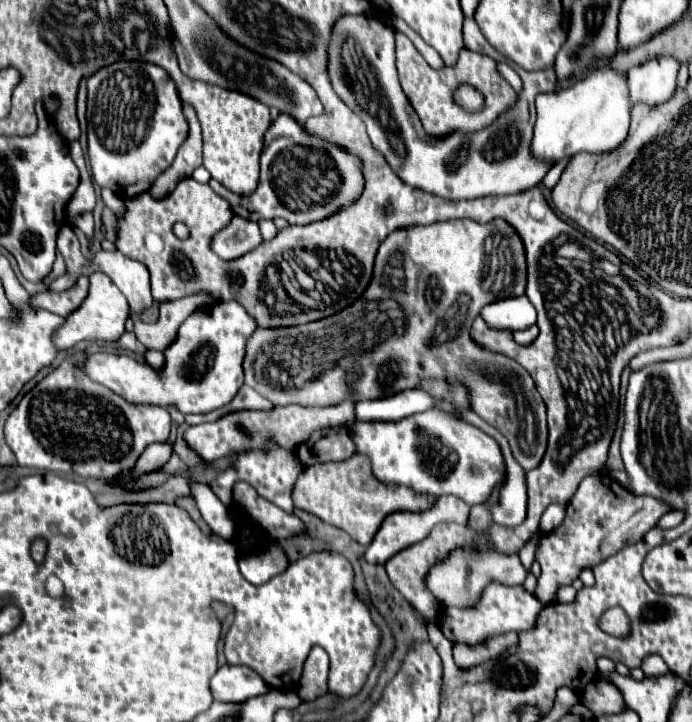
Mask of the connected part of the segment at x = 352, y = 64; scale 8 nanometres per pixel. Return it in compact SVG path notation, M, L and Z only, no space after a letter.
M367 15L341 17L331 35L329 55L329 75L337 95L365 121L371 143L379 145L391 169L407 185L453 201L485 195L513 195L539 185L553 167L553 163L543 163L543 159L531 155L535 97L555 91L557 75L553 67L529 73L511 59L499 55L499 61L509 63L523 81L517 103L481 131L455 131L445 137L435 137L425 133L423 127L417 127L421 121L401 91L395 69L395 33L389 25Z

